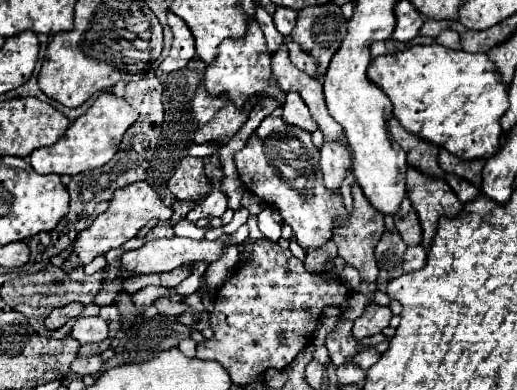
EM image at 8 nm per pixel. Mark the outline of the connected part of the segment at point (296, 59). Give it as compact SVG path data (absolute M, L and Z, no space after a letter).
M286 38L286 44L288 44L288 50L290 50L292 64L296 68L300 68L302 72L306 72L308 76L318 76L318 62L310 54L300 50L300 46L296 42L292 42L290 38Z

